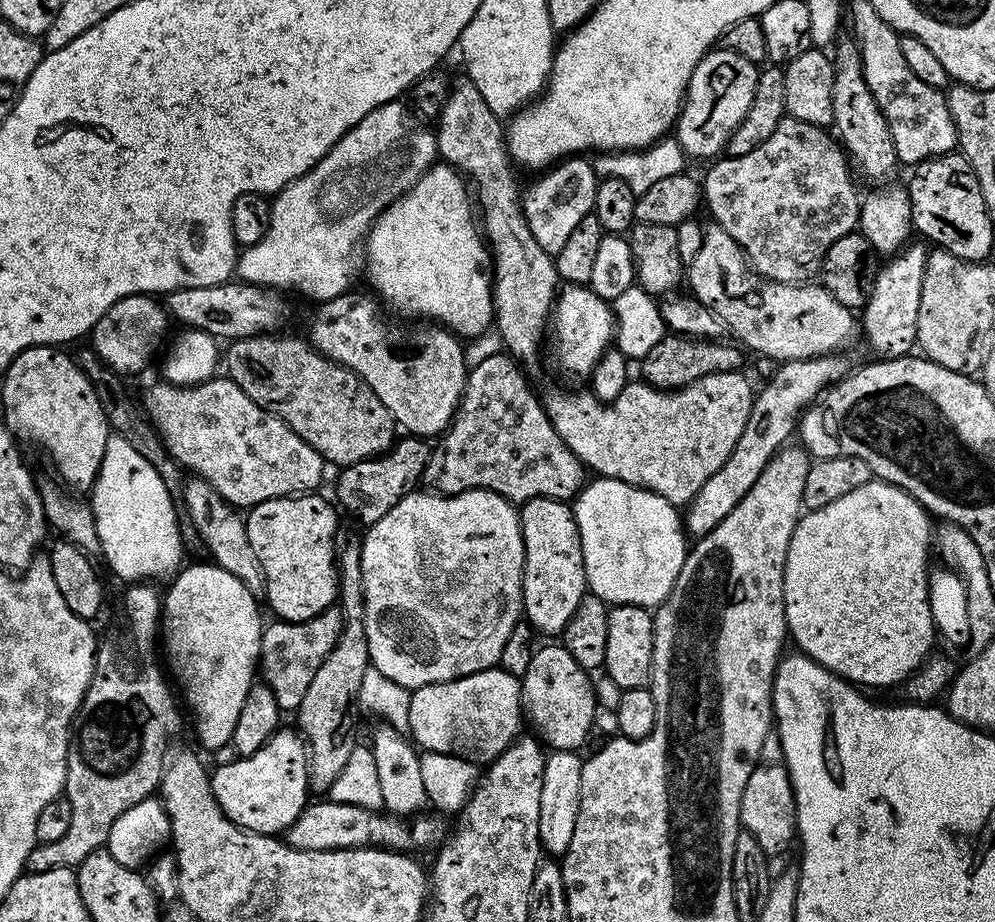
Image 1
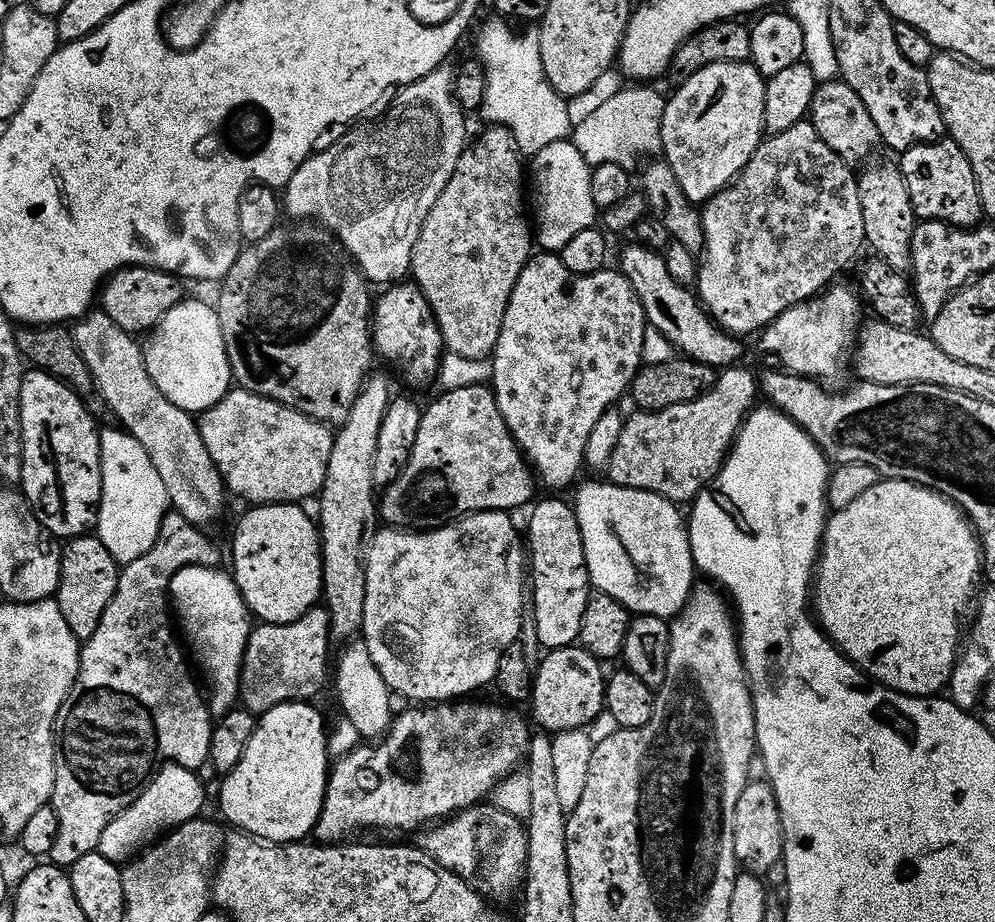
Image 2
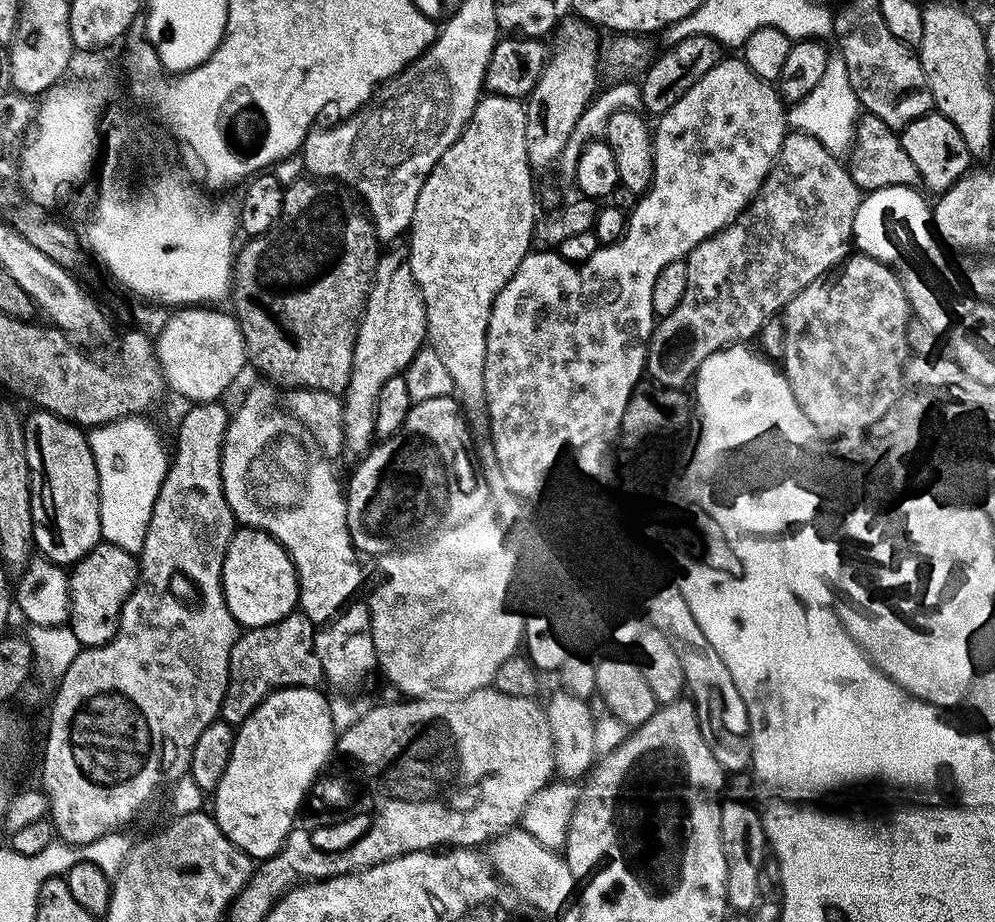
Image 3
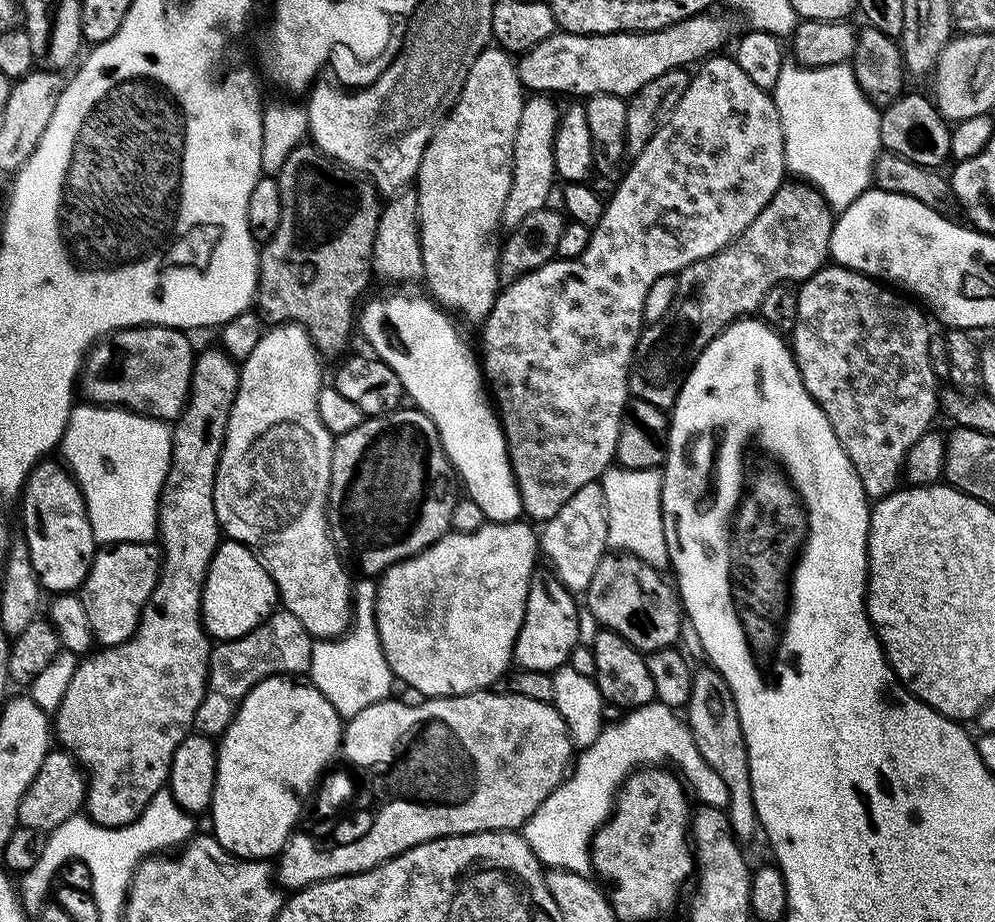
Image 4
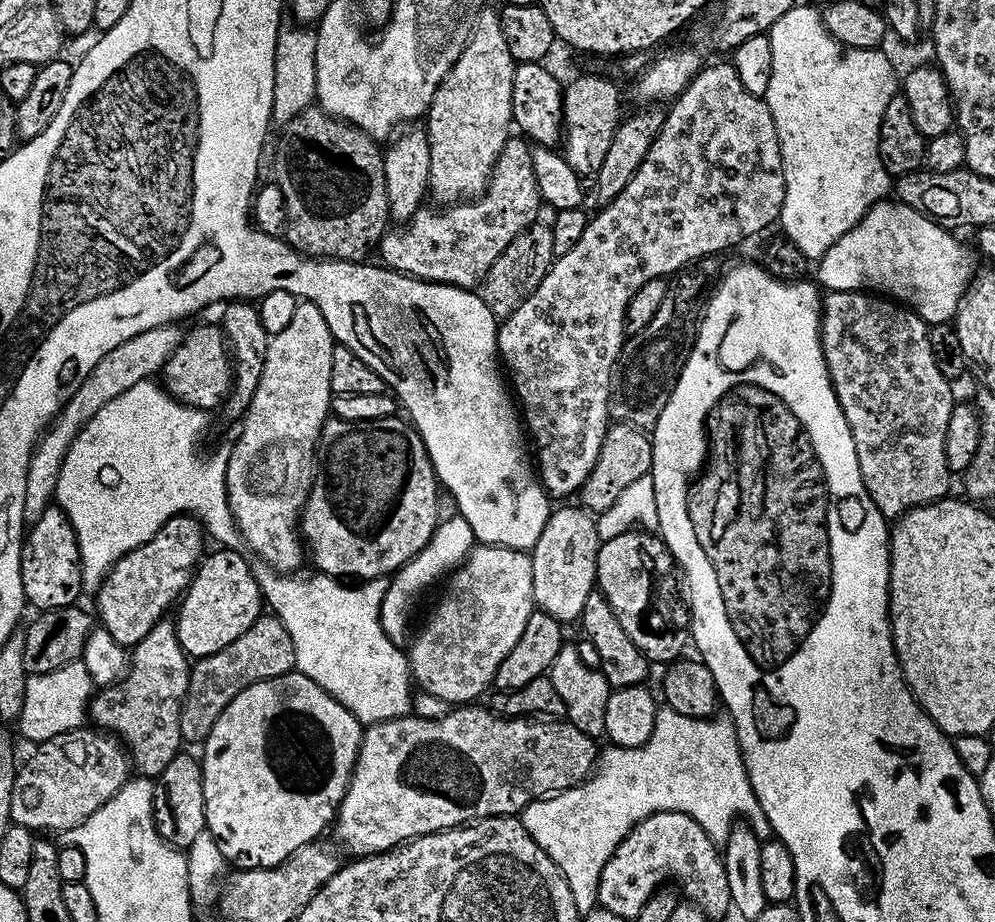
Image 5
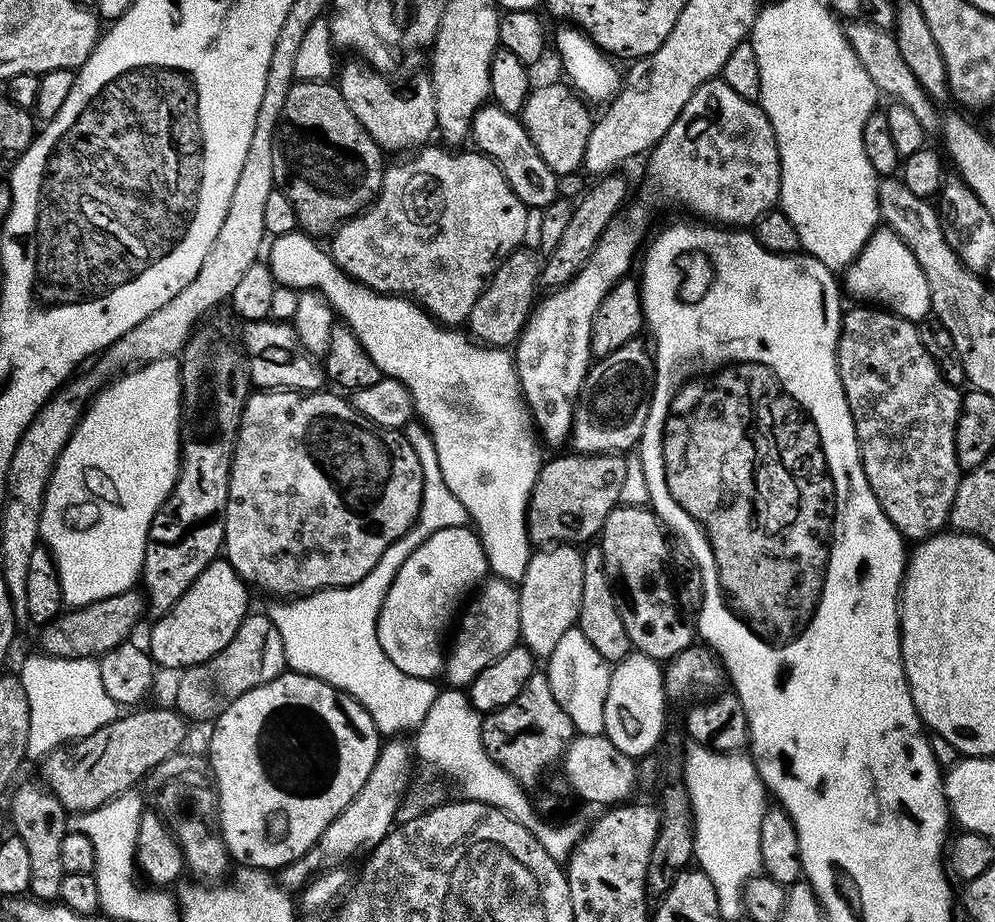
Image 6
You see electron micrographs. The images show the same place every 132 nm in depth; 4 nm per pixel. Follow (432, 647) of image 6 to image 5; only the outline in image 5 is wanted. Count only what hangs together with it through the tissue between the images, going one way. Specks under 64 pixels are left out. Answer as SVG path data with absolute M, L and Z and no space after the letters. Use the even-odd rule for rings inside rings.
M452 514L449 520L441 519L437 523L427 546L413 560L402 565L388 580L388 589L382 598L382 606L380 607L380 621L382 622L382 630L395 644L403 645L409 635L408 619L412 616L412 607L415 606L416 599L435 580L441 579L440 581L443 581L445 577L455 572L464 563L476 543L477 538L472 532L470 522L466 522L466 518L462 518L459 514Z

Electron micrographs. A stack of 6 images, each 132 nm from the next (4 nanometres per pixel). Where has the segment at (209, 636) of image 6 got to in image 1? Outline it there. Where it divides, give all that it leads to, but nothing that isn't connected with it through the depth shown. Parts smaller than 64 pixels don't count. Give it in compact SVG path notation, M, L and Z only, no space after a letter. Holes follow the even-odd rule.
M301 494L270 498L247 509L244 520L245 532L255 556L262 562L265 574L264 596L277 613L279 619L302 622L322 614L337 603L340 594L340 573L338 571L338 543L336 544L337 509L327 504L320 494Z

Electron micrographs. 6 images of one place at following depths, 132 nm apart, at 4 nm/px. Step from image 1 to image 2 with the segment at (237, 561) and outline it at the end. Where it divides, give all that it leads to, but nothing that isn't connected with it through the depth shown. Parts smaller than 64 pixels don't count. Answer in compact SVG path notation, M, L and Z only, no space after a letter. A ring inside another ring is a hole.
M92 310L83 318L75 321L71 329L74 342L90 366L90 372L94 374L96 389L102 394L102 398L108 404L109 413L117 416L119 427L129 432L140 443L142 450L150 454L150 462L154 462L154 470L158 470L158 478L162 478L162 486L166 486L169 505L178 511L187 521L197 526L208 526L220 514L224 506L226 489L224 479L214 466L210 454L206 450L206 442L202 442L200 425L194 419L193 413L182 410L150 382L150 374L146 374L146 362L141 345L136 345L137 337L133 333L118 327L103 310Z

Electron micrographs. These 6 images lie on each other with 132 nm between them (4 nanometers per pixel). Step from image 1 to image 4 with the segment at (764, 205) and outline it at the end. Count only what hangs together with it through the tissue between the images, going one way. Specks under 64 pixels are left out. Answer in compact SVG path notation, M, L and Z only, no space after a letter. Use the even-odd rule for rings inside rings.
M780 187L774 198L770 198L770 202L758 214L758 218L754 218L754 222L746 226L746 230L738 239L679 273L676 281L676 300L661 320L647 325L641 331L636 352L632 355L632 366L628 370L628 391L635 399L645 400L665 410L671 409L686 382L689 370L696 365L696 359L700 357L704 347L718 333L738 320L759 313L762 298L766 298L770 286L806 281L829 263L833 217L819 195L813 194L807 187L799 187Z

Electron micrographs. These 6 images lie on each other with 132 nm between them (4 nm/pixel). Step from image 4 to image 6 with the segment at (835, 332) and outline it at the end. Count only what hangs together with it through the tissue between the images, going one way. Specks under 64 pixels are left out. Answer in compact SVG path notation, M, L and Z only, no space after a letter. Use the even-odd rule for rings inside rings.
M879 306L856 307L860 308L852 308L849 312L847 309L840 321L840 341L836 347L836 365L840 371L842 390L854 422L856 441L860 443L862 470L866 474L866 482L870 486L874 498L878 498L878 506L882 506L886 518L890 518L890 522L899 530L905 541L927 540L928 537L936 535L949 523L954 506L954 494L958 494L962 469L956 457L956 423L960 417L962 392L957 385L946 382L946 378L942 378L938 366L934 366L934 358L930 358L930 354L926 354L926 346L922 346L919 327L913 321L902 318L895 312L889 312Z

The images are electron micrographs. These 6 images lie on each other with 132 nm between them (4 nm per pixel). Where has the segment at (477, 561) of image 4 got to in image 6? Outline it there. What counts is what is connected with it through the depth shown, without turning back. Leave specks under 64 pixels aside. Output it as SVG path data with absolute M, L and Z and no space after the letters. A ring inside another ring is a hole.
M489 579L463 609L455 632L450 640L450 651L444 662L442 676L448 679L447 683L451 687L464 690L474 682L474 678L478 678L478 674L482 674L482 670L486 670L486 666L502 658L506 650L517 647L520 640L519 587L511 580Z

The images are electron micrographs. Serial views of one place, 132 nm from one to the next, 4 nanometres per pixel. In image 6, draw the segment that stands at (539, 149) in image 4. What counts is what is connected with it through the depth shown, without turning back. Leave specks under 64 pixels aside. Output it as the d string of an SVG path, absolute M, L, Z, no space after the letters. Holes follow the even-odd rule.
M425 146L407 158L397 159L400 160L397 164L389 163L385 167L384 181L380 187L380 195L364 211L357 214L357 216L351 216L347 222L341 224L335 232L331 233L330 241L332 240L332 248L330 247L330 255L332 261L351 280L364 284L366 287L372 289L373 292L385 292L387 296L411 298L417 301L420 307L425 312L430 313L439 323L445 326L460 326L467 321L474 302L478 302L478 298L484 292L489 278L495 274L501 262L525 243L524 235L528 232L530 210L520 201L518 194L514 194L514 190L510 190L510 186L506 182L506 178L502 174L500 167L490 157L484 155L483 152L479 150L460 152L464 150L449 150L444 146L439 146L440 148L432 147Z

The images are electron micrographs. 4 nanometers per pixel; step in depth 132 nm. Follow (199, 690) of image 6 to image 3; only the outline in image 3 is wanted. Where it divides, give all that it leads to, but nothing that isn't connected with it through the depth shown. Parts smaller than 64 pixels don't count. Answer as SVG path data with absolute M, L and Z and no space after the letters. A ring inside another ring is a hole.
M300 610L290 613L286 618L274 622L270 626L241 631L234 642L234 650L230 650L228 685L226 686L226 694L220 703L219 719L225 720L233 726L239 726L271 692L276 692L280 688L317 687L325 677L322 662L315 654L314 636L315 629L311 621Z

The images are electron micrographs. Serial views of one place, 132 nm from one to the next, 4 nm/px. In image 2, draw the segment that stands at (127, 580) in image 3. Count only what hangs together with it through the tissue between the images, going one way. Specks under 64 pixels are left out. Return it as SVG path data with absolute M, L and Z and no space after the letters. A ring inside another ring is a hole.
M95 534L73 536L65 544L68 545L63 545L60 553L60 573L54 599L58 610L62 610L62 618L66 618L66 626L70 626L77 640L83 642L94 634L94 626L98 626L98 618L102 618L102 610L106 610L118 586L121 565Z

